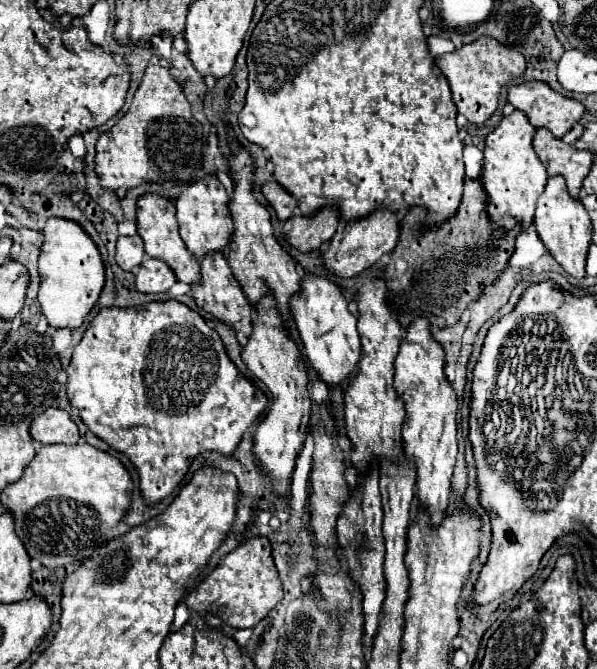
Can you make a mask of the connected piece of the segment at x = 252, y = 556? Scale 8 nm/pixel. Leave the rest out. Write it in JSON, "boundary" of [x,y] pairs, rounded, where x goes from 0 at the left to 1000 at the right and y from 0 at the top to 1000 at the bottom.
{"boundary":[[[429,801],[372,834],[358,855],[338,873],[332,873],[332,879],[322,882],[308,900],[318,912],[338,921],[345,915],[369,921],[372,930],[389,939],[425,939],[469,897],[472,870],[456,840],[452,810],[442,801]]]}

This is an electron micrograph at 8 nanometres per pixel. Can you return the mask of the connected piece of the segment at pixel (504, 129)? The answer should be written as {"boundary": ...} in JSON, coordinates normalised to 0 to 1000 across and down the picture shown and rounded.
{"boundary":[[[861,164],[858,170],[844,173],[838,185],[814,203],[811,254],[807,254],[807,272],[821,299],[814,317],[824,320],[824,329],[831,335],[851,344],[861,341],[864,335],[874,335],[874,344],[881,344],[881,338],[894,326],[898,299],[911,287],[918,269],[911,242],[905,242],[891,218],[894,194],[898,191],[888,185],[884,173],[871,164]]]}

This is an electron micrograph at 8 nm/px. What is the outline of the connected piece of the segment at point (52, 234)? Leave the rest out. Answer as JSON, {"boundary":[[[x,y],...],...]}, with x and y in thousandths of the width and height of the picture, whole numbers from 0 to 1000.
{"boundary":[[[80,326],[74,338],[74,365],[64,386],[67,436],[64,448],[87,490],[131,490],[161,454],[178,410],[164,368],[144,344],[114,326]]]}

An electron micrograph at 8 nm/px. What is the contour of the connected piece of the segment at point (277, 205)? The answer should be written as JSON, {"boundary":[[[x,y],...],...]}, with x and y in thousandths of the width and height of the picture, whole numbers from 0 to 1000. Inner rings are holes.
{"boundary":[[[452,269],[449,275],[439,278],[439,287],[446,293],[446,299],[456,305],[456,311],[462,314],[469,329],[482,329],[492,314],[499,311],[499,302],[489,290],[482,290],[482,284],[476,284],[462,269]]]}

